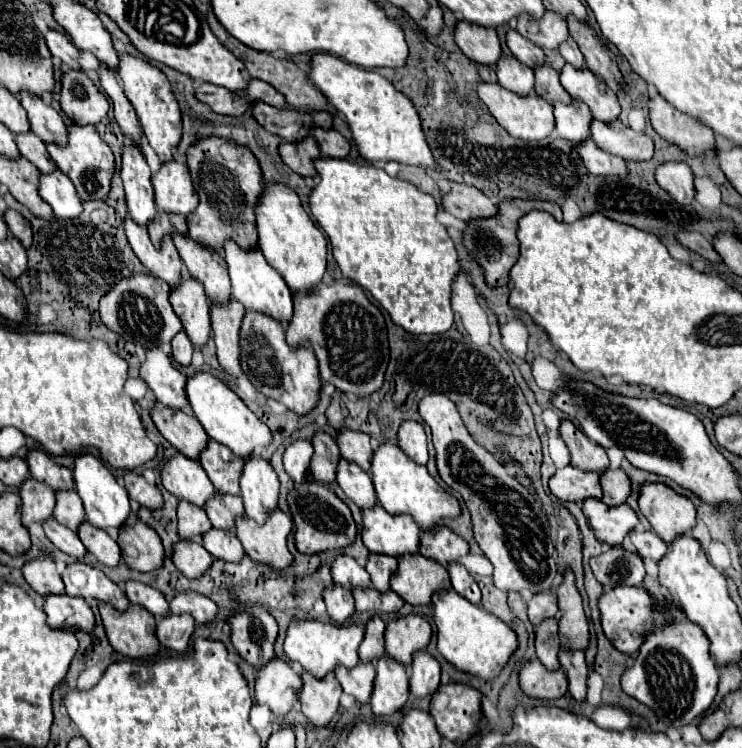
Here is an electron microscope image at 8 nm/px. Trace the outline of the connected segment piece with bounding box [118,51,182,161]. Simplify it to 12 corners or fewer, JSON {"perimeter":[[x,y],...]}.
{"perimeter":[[120,51],[118,77],[150,147],[172,161],[178,101],[158,67]]}

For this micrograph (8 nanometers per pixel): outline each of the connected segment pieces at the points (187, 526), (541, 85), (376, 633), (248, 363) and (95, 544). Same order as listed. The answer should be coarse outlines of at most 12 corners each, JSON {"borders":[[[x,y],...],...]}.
{"borders":[[[178,503],[178,533],[200,539],[212,525],[202,507]],[[546,63],[534,69],[536,93],[548,103],[568,103],[558,73]],[[380,617],[368,621],[358,651],[362,663],[372,663],[386,653]],[[248,311],[242,369],[296,415],[320,401],[314,351],[292,351],[284,327]],[[82,523],[78,537],[106,567],[120,563],[116,539]]]}

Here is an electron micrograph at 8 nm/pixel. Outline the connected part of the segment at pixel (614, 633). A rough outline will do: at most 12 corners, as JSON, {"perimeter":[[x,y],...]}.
{"perimeter":[[644,587],[600,597],[606,637],[634,655],[648,631],[672,623],[674,601]]}

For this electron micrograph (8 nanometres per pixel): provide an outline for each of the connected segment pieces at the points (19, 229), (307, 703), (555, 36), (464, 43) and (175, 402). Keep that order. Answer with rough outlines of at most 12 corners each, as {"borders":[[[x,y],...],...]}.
{"borders":[[[18,211],[4,213],[8,229],[26,249],[32,247],[32,227]],[[302,675],[302,713],[326,727],[338,713],[342,689],[334,675]],[[546,11],[518,17],[516,31],[542,49],[568,39],[564,19]],[[466,21],[456,45],[468,59],[496,67],[502,47],[496,31]],[[162,349],[146,351],[140,377],[158,403],[188,411],[186,377]]]}

